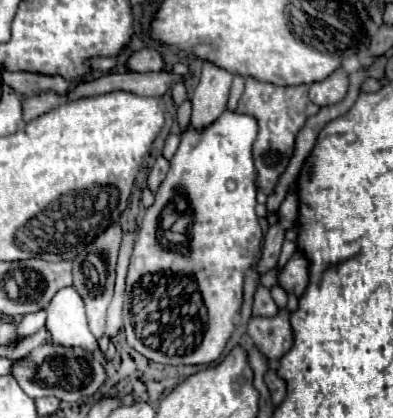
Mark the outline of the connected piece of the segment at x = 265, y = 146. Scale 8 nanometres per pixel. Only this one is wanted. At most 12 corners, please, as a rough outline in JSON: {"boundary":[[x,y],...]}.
{"boundary":[[246,78],[238,112],[258,120],[256,184],[272,194],[320,108],[308,86]]}

